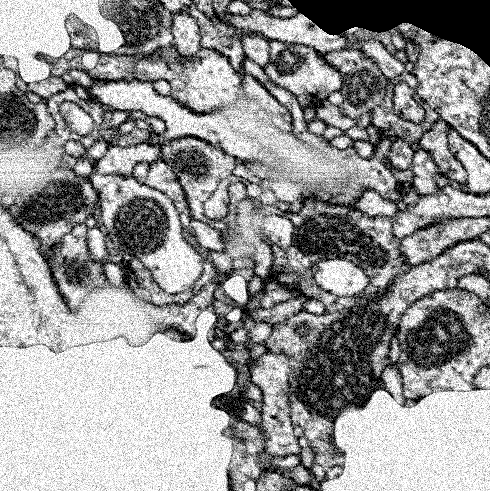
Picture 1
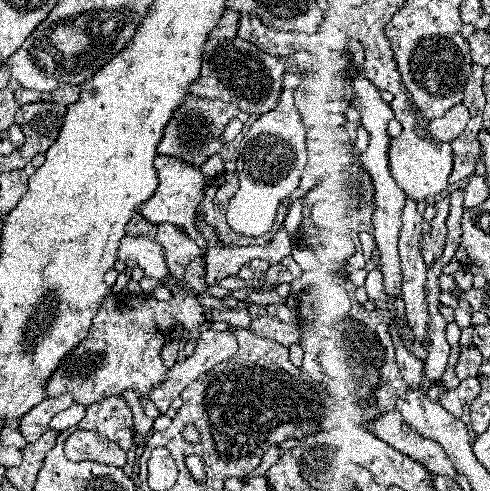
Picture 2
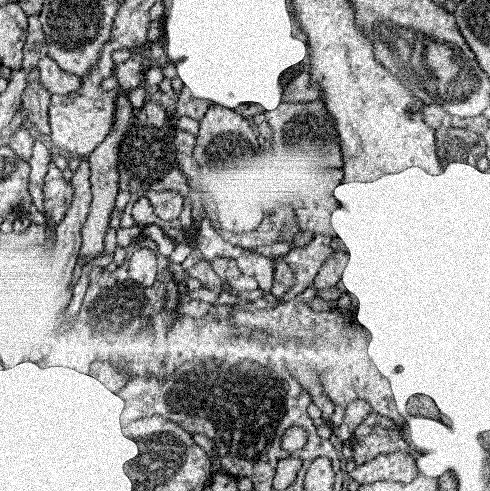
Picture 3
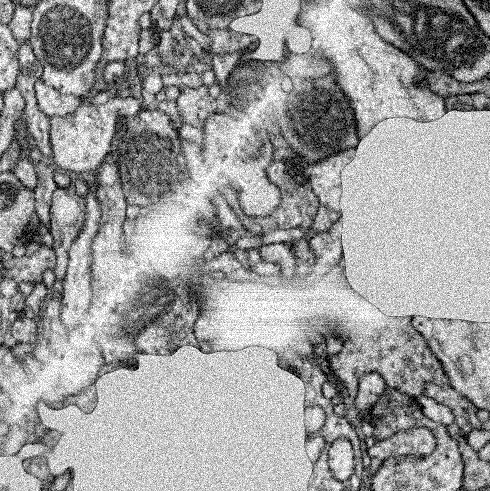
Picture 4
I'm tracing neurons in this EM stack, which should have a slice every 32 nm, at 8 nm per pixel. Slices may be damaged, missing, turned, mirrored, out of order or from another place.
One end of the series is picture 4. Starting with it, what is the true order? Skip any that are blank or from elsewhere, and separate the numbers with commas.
4, 3, 2, 1

